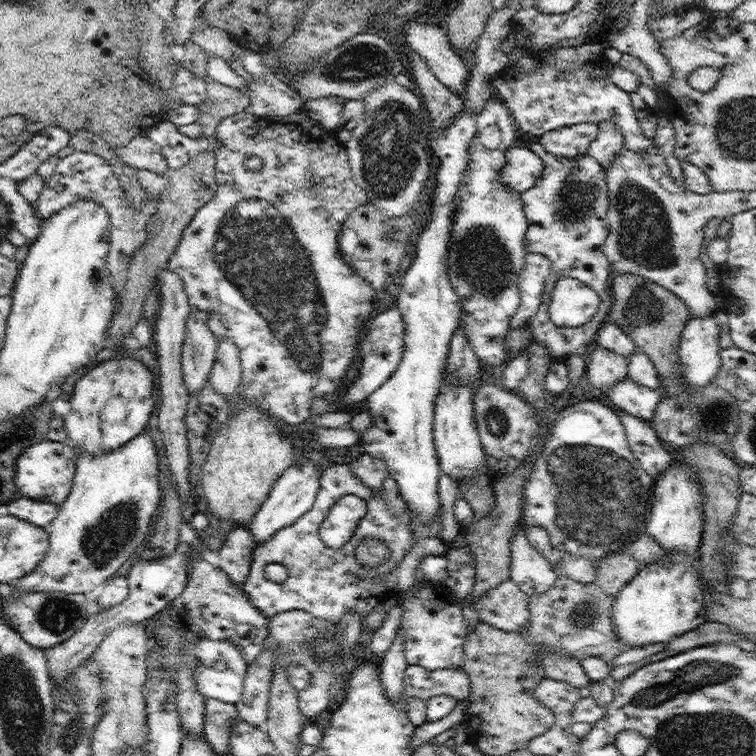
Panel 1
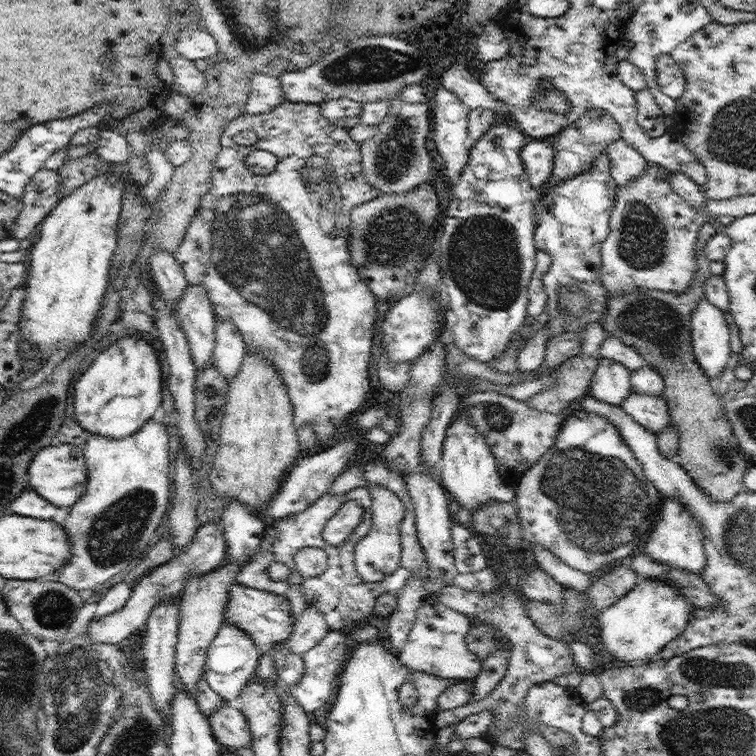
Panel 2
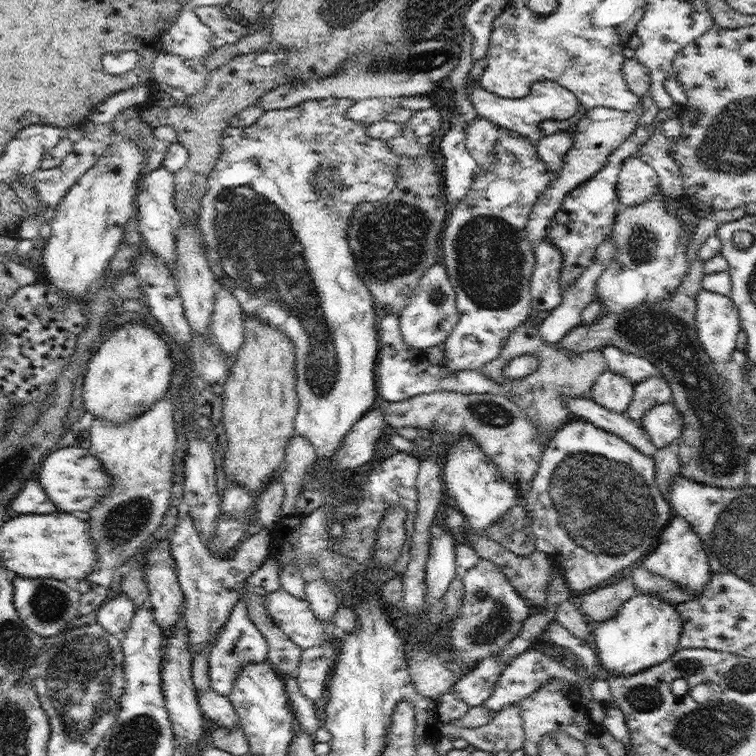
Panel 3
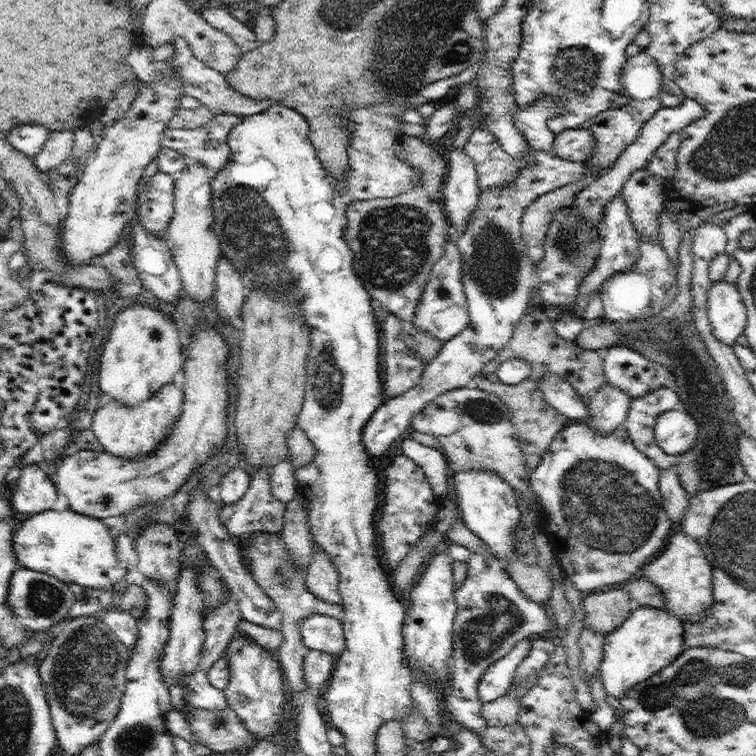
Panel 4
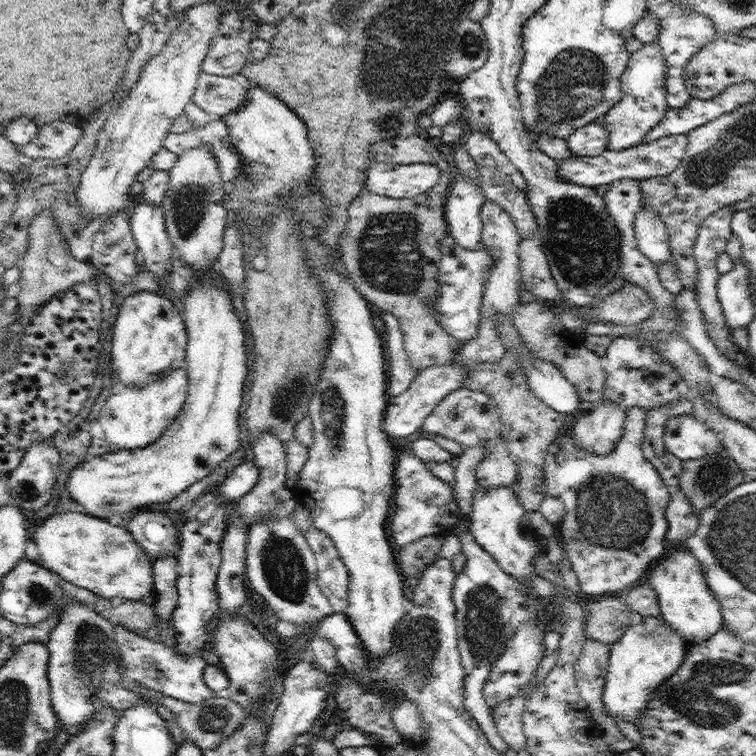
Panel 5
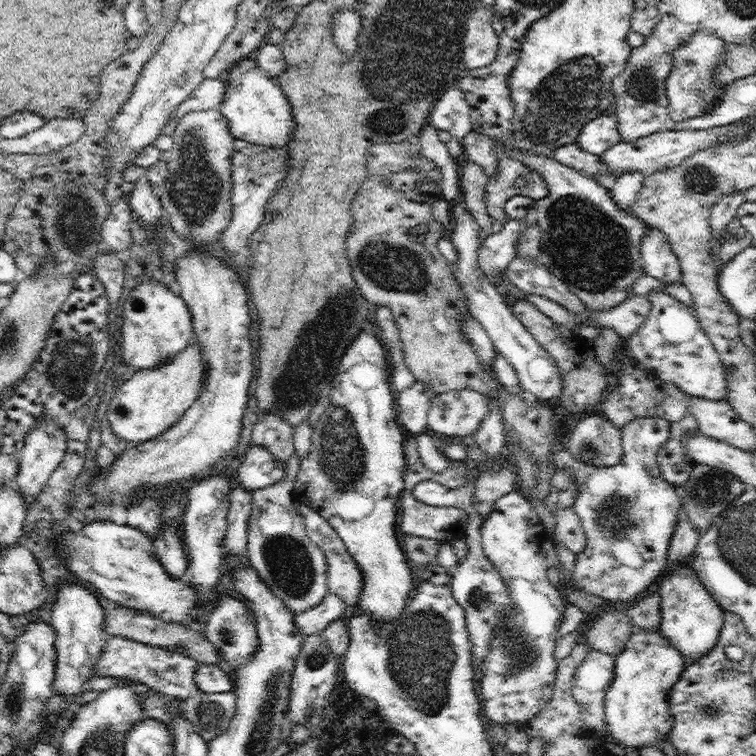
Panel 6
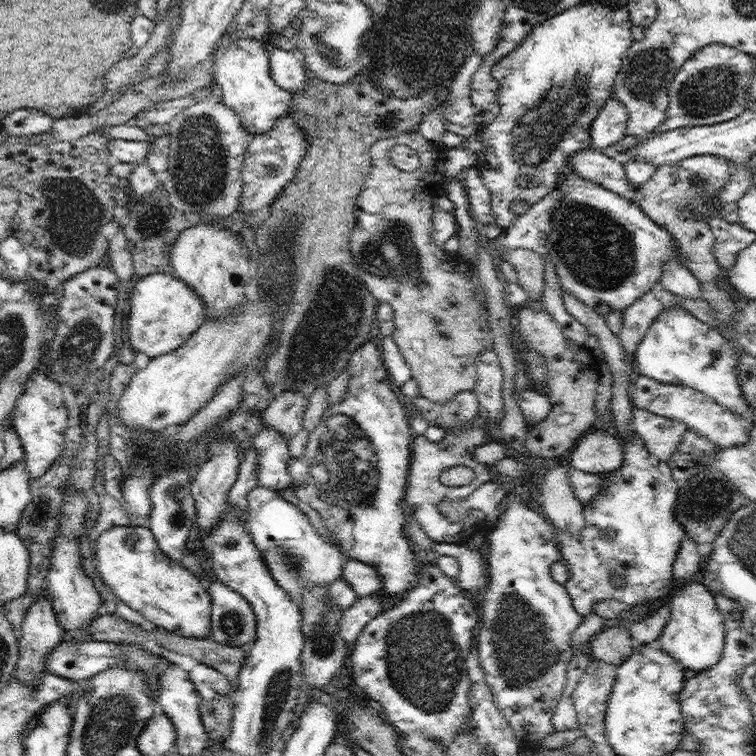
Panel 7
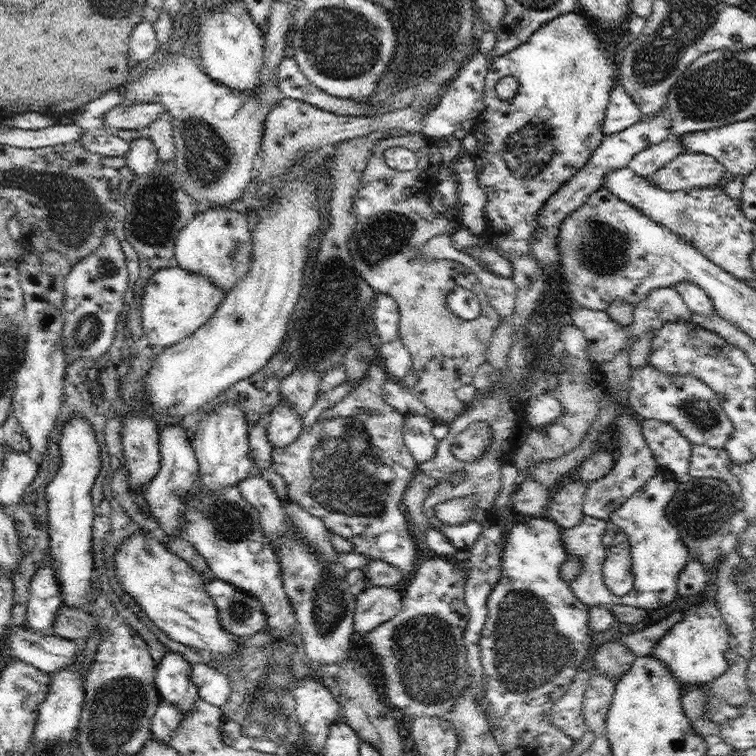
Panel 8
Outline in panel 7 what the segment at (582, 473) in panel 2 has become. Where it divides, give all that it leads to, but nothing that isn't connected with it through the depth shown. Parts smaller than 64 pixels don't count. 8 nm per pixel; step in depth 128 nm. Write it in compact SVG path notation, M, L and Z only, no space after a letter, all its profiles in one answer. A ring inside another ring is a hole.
M633 434L624 438L623 465L613 472L601 473L603 480L601 492L591 500L588 506L583 506L585 516L584 528L580 531L580 538L574 538L570 532L562 532L556 538L556 544L563 555L563 562L569 571L569 576L564 581L564 586L572 599L572 604L577 613L583 618L593 611L595 602L601 600L620 600L629 605L646 604L650 600L669 596L678 582L673 577L674 561L681 547L682 539L686 532L684 527L676 520L674 509L681 490L672 476L671 468L647 449L644 441ZM608 531L614 531L613 538L607 536ZM612 575L625 578L623 588L612 584Z

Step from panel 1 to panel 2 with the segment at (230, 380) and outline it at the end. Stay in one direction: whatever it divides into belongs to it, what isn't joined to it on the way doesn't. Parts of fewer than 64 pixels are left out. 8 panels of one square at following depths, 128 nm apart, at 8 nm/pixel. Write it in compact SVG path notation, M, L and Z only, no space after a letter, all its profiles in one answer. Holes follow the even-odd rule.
M220 320L216 324L216 342L211 363L228 382L236 376L245 356L246 344L240 333L230 320Z

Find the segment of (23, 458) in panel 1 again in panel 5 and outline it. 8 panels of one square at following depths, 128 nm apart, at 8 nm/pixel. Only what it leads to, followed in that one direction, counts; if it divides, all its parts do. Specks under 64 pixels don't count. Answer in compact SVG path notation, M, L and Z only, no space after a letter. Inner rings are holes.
M213 275L198 277L201 279L198 279L196 284L190 284L190 290L183 302L182 316L188 336L184 367L189 376L184 407L162 436L146 448L118 449L112 453L94 456L92 459L87 457L83 464L74 467L66 487L72 500L84 506L86 514L124 522L128 516L140 510L146 510L146 507L151 504L158 503L161 506L165 502L174 500L194 482L208 476L222 460L234 454L241 445L238 421L242 406L242 388L244 388L244 379L248 372L244 323L234 312L232 299L235 294L232 294L224 284L214 282Z

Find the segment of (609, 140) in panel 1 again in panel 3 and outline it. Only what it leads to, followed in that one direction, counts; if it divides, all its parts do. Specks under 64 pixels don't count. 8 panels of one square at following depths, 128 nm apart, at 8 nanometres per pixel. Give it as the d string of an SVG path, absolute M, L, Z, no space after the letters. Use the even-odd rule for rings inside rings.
M638 155L624 161L616 185L621 204L625 206L636 206L644 202L660 187L655 170Z

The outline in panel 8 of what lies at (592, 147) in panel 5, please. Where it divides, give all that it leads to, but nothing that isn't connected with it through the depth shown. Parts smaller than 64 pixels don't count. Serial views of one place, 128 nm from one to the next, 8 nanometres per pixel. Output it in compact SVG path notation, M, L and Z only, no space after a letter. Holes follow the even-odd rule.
M616 82L610 91L606 116L603 122L603 134L616 134L641 120L640 107L630 98L626 89Z

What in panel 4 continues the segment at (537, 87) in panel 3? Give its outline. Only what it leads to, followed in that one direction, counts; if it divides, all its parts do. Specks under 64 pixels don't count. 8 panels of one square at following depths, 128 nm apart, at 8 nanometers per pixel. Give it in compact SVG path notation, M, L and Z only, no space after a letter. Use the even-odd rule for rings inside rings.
M543 94L526 108L517 106L513 119L531 148L552 152L555 133L548 128L547 120L559 116L562 111L563 102L557 96Z

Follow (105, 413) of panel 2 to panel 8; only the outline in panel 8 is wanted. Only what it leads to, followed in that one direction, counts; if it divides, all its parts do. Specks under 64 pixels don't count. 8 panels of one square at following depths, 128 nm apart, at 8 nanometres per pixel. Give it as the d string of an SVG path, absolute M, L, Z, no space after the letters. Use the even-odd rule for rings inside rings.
M180 266L160 269L148 278L144 287L141 304L143 336L152 348L174 346L206 324L218 311L224 296L222 288L212 284L208 277L186 272Z

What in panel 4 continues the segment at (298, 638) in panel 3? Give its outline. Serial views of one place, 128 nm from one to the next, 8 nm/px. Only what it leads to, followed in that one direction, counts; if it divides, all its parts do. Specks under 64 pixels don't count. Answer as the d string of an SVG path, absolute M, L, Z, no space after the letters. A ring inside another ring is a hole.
M313 614L302 621L302 642L309 649L316 649L339 656L345 649L343 622L324 614Z

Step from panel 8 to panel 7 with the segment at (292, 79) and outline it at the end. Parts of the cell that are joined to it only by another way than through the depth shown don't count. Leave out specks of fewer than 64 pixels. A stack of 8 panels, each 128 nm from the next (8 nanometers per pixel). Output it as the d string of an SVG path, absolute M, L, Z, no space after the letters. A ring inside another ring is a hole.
M269 46L269 67L276 85L290 93L306 89L306 71L303 54L298 48L291 51Z

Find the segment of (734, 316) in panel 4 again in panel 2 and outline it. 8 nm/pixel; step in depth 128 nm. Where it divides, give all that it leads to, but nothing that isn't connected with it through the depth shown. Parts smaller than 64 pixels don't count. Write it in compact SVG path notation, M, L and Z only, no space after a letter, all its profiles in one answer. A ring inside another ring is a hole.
M703 299L698 302L690 322L690 342L692 342L694 358L696 358L698 364L705 370L705 375L713 383L718 380L730 359L730 329L728 329L724 313L720 308L716 308L714 304L710 304L710 301Z

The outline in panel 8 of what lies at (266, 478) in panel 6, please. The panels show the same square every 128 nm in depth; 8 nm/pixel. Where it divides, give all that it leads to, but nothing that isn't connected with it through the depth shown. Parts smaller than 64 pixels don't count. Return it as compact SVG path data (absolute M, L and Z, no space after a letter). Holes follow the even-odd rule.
M281 399L277 405L265 420L267 437L269 443L272 443L273 450L294 443L297 436L303 432L303 418L290 408L291 404Z

